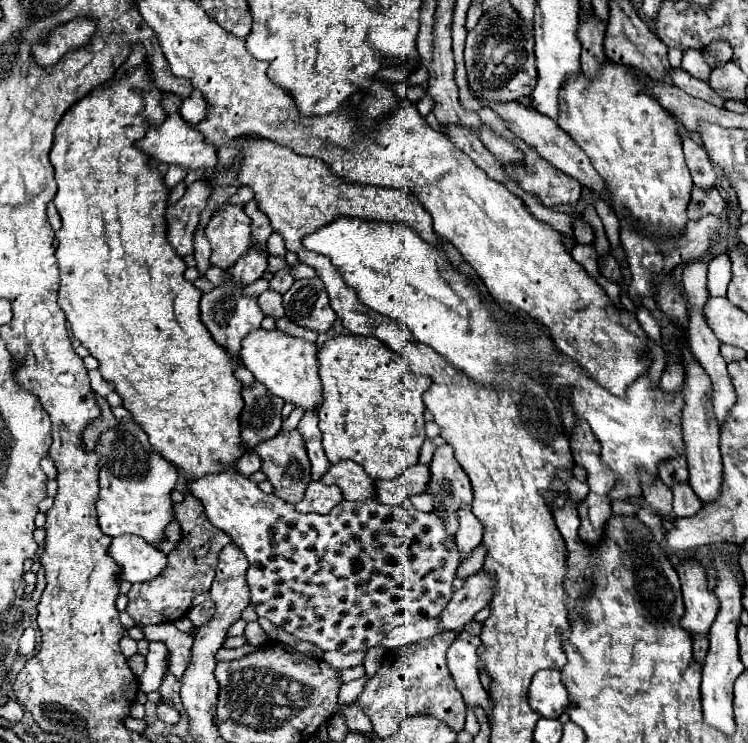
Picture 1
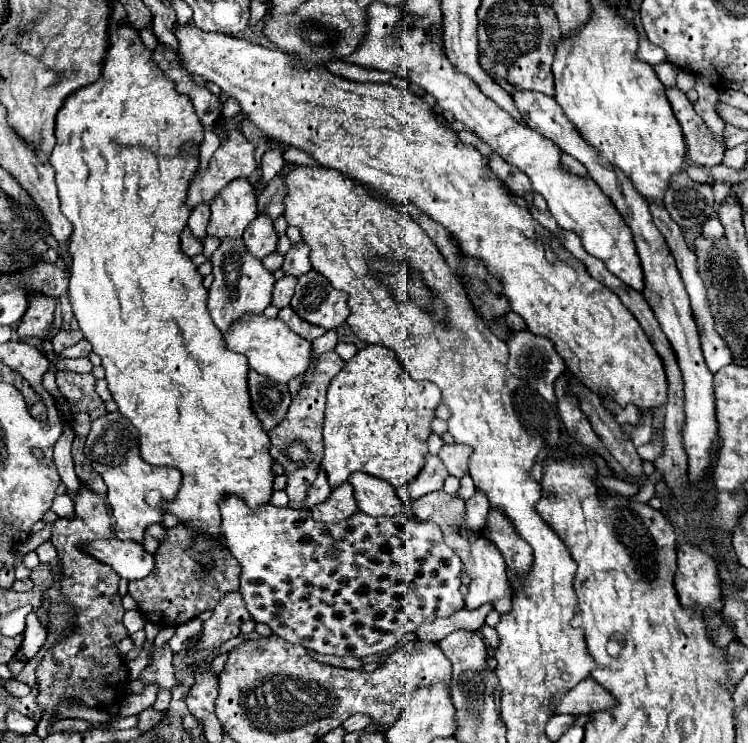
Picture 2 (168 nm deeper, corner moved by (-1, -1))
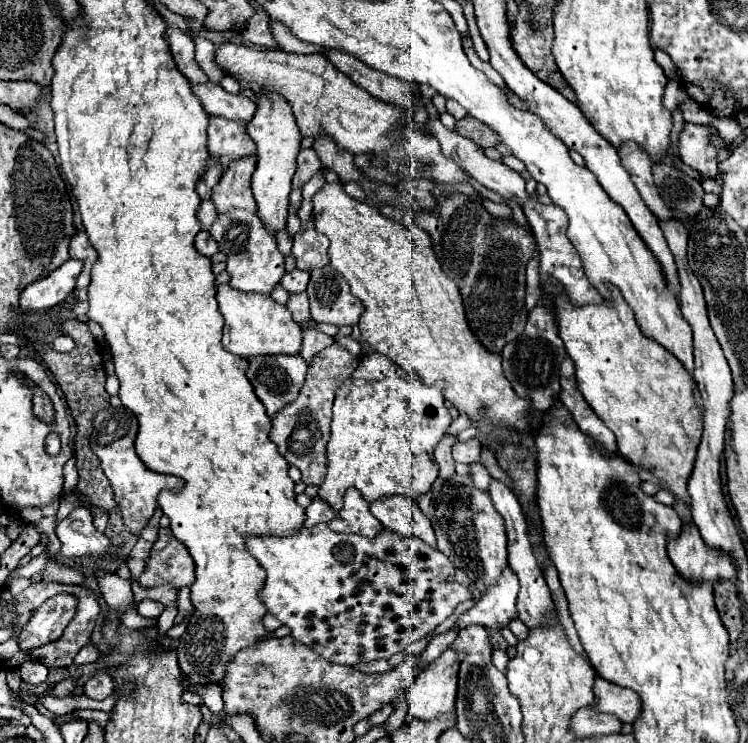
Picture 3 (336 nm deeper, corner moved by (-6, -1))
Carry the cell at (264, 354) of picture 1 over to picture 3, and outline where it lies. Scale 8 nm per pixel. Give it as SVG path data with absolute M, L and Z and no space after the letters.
M229 283L217 285L217 301L219 301L219 311L225 319L223 347L229 353L235 353L243 359L251 359L255 355L275 355L275 353L299 355L301 327L293 321L285 305L279 305L277 301L261 293L237 291Z

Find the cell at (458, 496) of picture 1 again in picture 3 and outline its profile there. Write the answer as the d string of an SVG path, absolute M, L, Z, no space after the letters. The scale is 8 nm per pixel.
M469 439L465 443L455 443L453 445L453 459L459 463L475 463L479 461L479 453L481 453L481 443L479 439Z

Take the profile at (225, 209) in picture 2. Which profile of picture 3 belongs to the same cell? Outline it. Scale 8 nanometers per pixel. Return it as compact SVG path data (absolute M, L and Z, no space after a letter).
M257 155L239 157L229 163L229 169L213 187L211 199L217 207L217 213L227 213L229 209L237 207L257 211L255 197L251 193L251 175L255 165L257 165Z

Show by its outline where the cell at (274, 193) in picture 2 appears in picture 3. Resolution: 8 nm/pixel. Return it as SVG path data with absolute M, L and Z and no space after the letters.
M301 149L297 157L297 171L293 177L293 187L303 187L317 171L321 169L321 161L313 149Z

